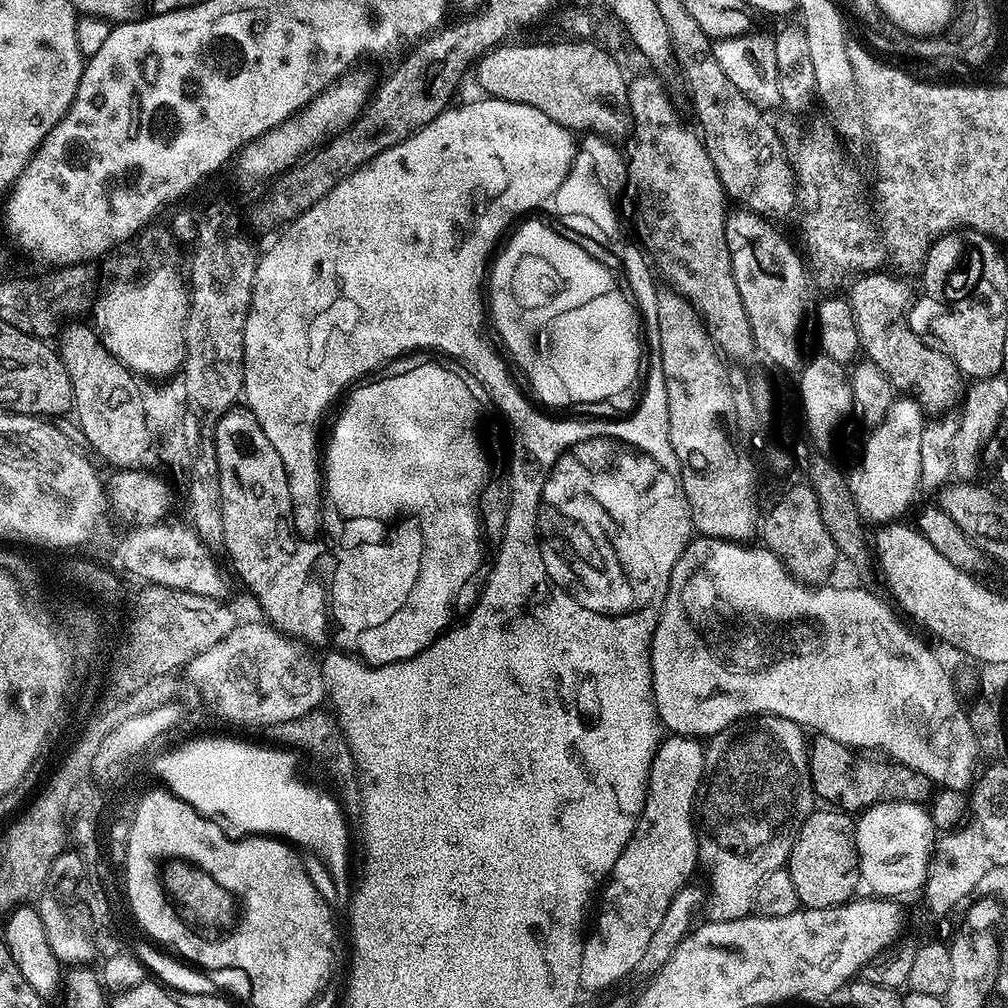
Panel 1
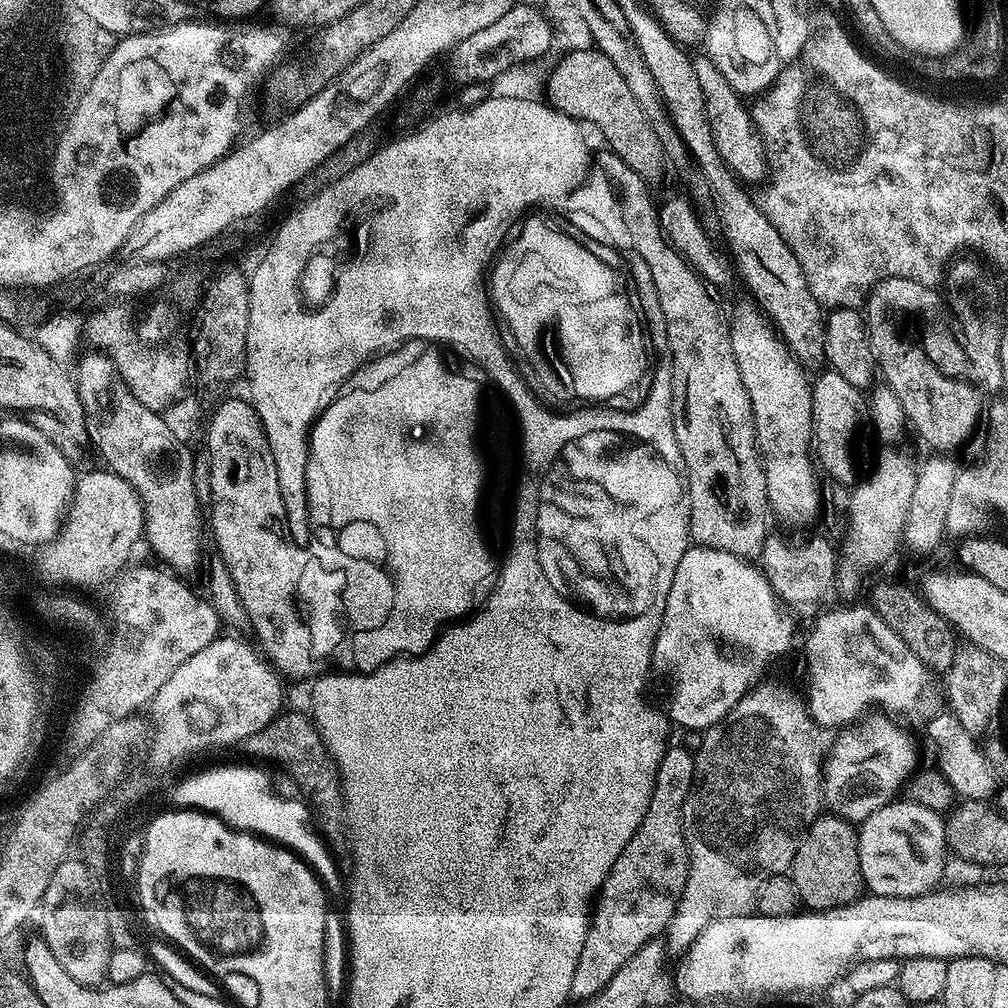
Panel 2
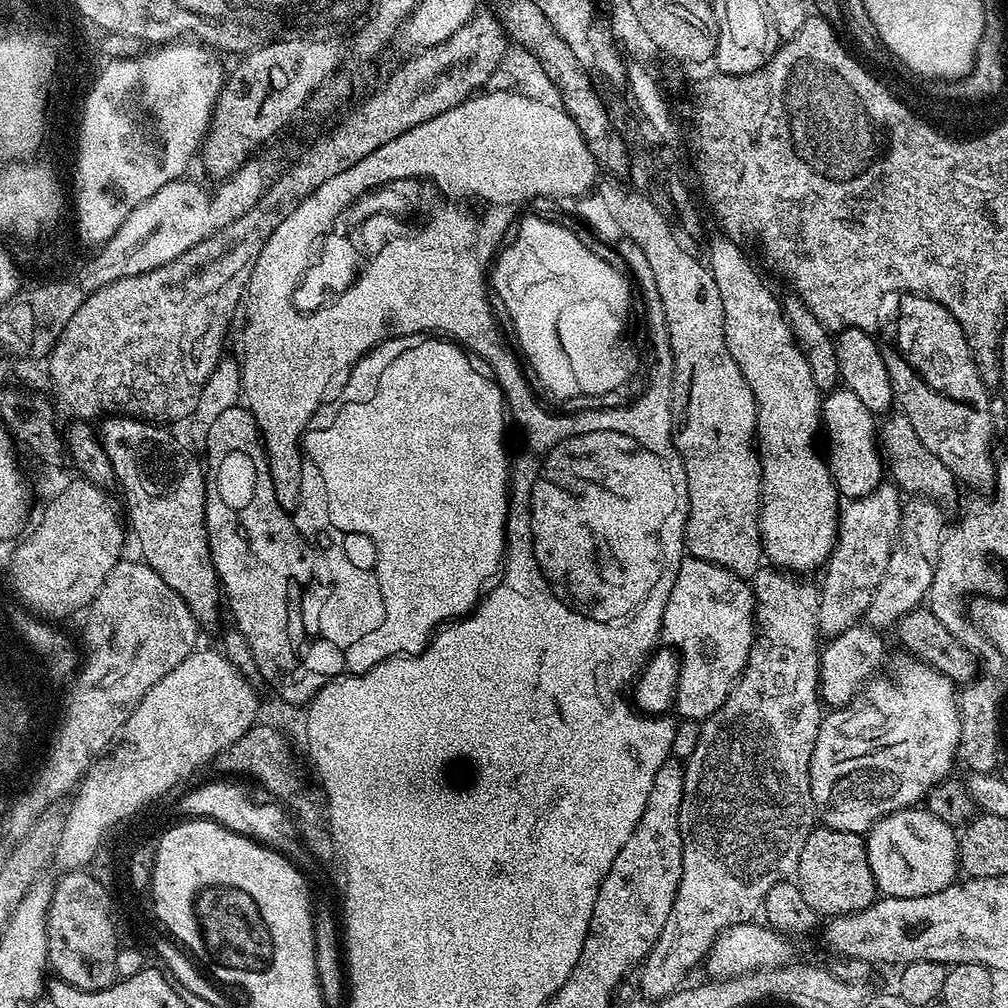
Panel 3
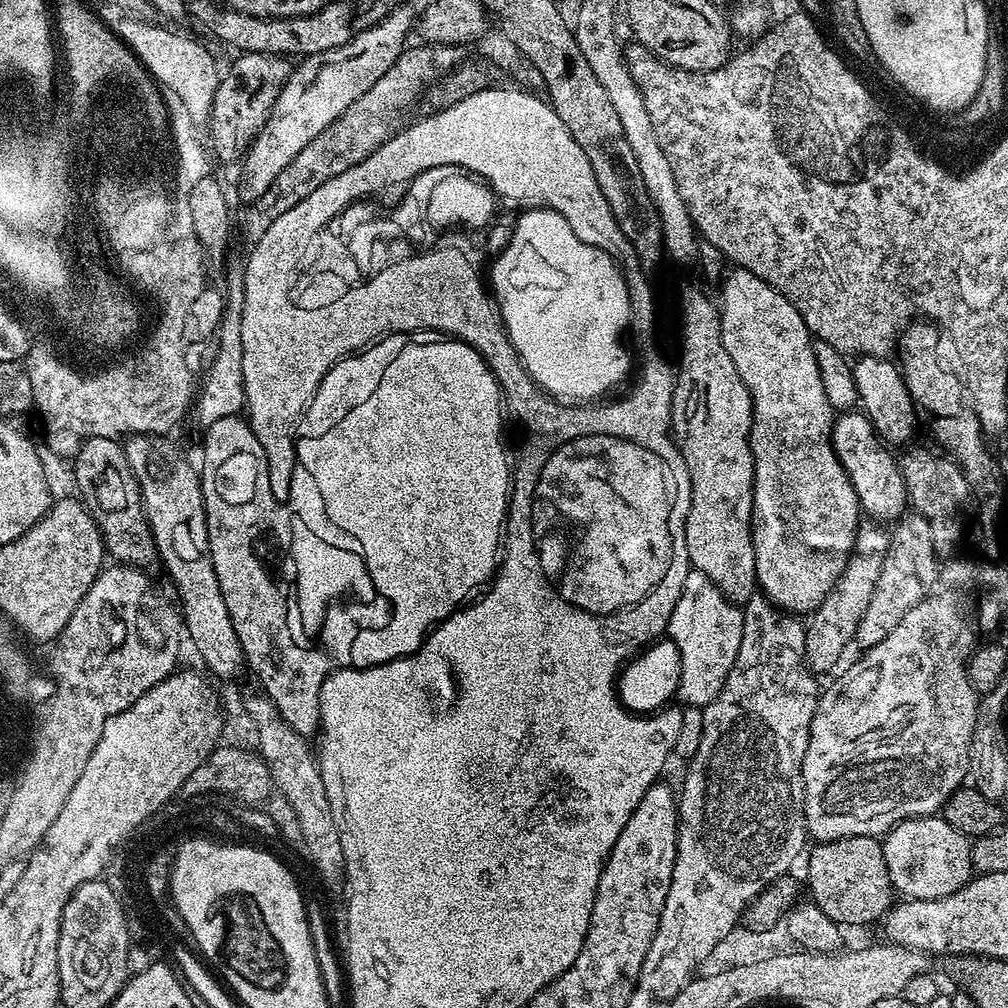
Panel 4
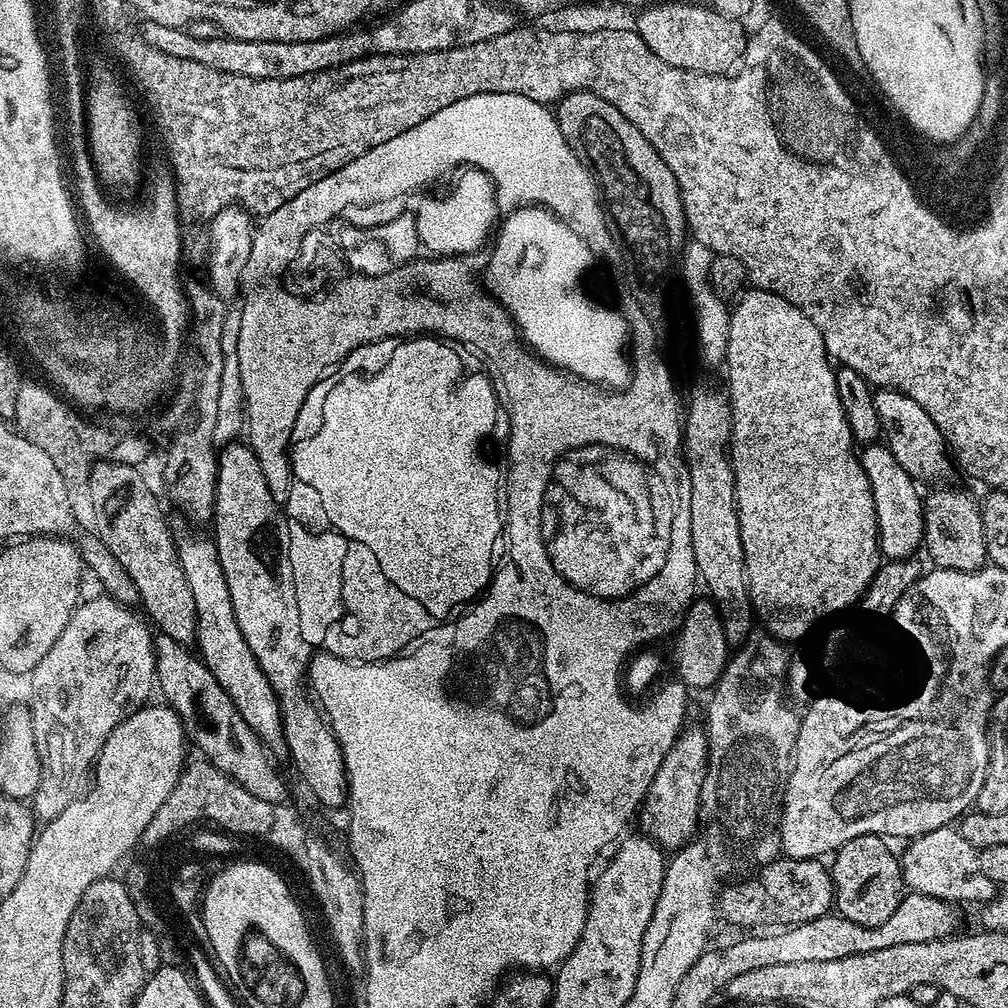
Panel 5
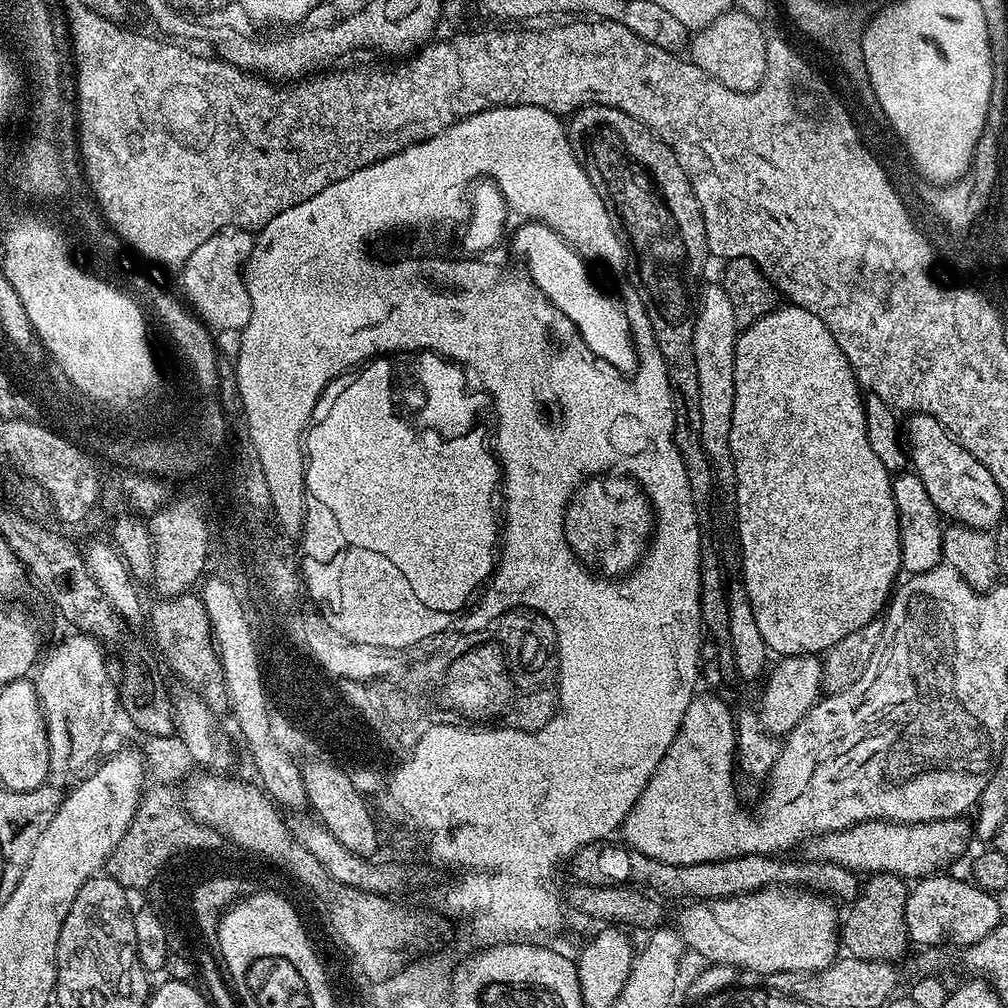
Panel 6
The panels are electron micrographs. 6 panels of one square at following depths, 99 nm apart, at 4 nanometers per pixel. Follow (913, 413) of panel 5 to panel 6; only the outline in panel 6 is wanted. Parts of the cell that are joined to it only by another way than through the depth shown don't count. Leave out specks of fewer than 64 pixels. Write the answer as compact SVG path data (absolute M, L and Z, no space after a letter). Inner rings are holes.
M917 412L909 415L907 420L906 444L910 449L911 471L916 473L922 486L926 486L926 494L930 494L930 502L934 502L941 517L971 528L995 529L1006 516L1006 494L1000 489L998 482L994 482L982 462L978 462L978 458L974 458L970 450L962 447L934 416Z

